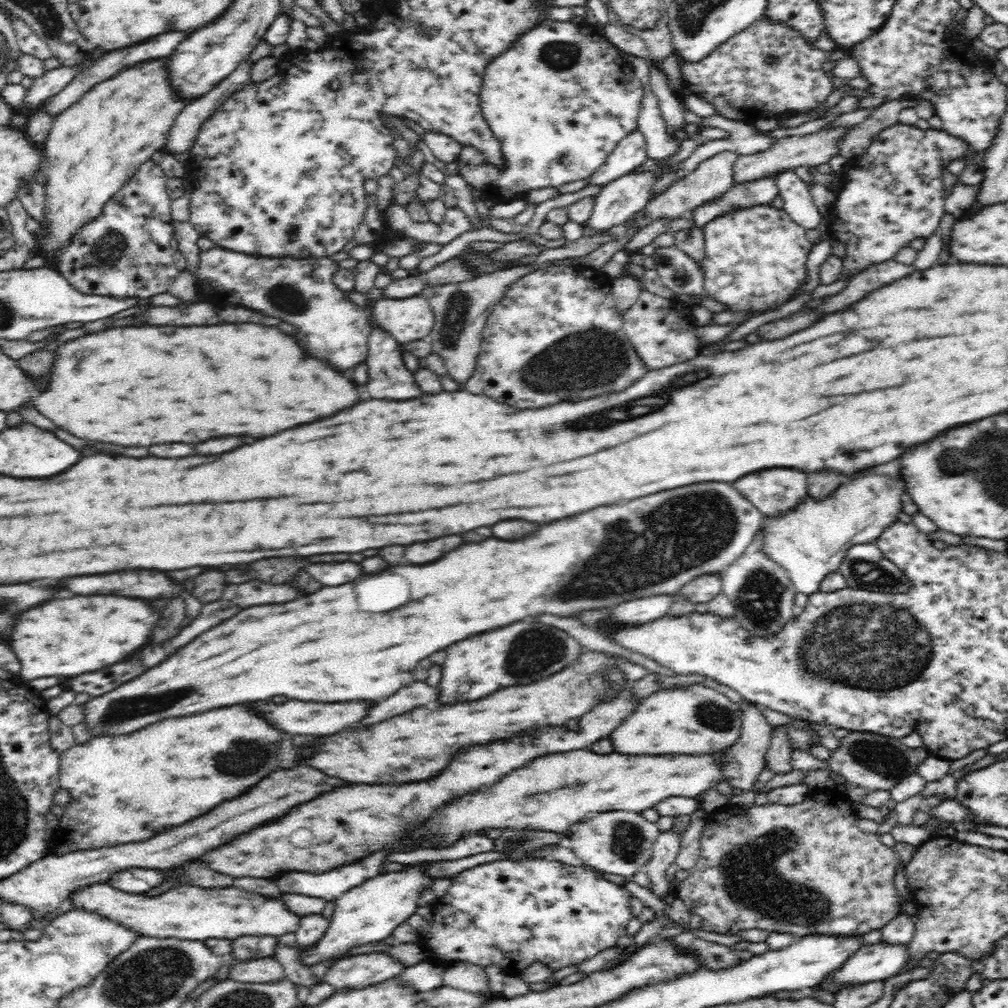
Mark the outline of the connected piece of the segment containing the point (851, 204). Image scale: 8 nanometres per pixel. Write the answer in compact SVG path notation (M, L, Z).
M892 124L880 130L866 152L854 157L847 163L843 171L844 179L836 191L834 212L828 222L832 237L846 245L847 259L840 278L847 273L864 270L870 265L893 259L901 248L908 247L916 238L932 236L945 214L947 190L944 189L943 171L956 160L968 162L978 158L976 149L968 142L959 140L956 136L947 134L944 129L928 128L926 130L916 125Z

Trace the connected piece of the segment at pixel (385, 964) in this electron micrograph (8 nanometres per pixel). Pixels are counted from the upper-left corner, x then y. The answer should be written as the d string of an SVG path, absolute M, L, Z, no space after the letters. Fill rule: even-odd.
M385 951L338 959L326 972L326 982L334 988L364 988L392 976L400 976L406 964Z

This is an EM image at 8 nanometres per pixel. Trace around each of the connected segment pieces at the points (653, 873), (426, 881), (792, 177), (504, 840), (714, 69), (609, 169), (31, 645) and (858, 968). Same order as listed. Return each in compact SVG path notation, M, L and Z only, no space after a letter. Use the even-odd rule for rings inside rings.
M671 830L660 833L654 842L650 860L643 867L651 880L652 892L658 897L664 897L671 890L667 871L676 862L676 856L680 852L680 839Z
M414 864L405 866L403 870L394 872L381 872L378 876L362 882L360 886L348 890L342 894L342 898L336 900L336 912L332 916L332 924L328 926L330 930L326 932L320 942L308 950L301 950L300 962L311 966L317 962L342 956L350 948L380 942L389 936L400 924L406 920L417 917L416 910L421 905L420 898L426 890L434 886L434 881L438 877L432 877L425 868L427 864Z
M785 171L774 177L780 196L784 201L783 210L796 224L814 230L822 224L822 214L808 193L808 184L792 171Z
M504 828L502 834L496 840L492 840L494 848L491 851L498 852L500 860L520 862L520 860L536 859L536 852L567 844L570 836L572 836L570 830L556 834L552 830Z
M763 16L718 46L702 62L687 64L679 59L678 62L682 80L694 94L712 102L725 118L752 125L780 114L810 110L826 102L835 90L831 75L822 70L828 60L828 52L806 42L799 32Z
M639 129L635 130L612 150L603 166L587 179L587 185L603 187L632 173L648 158L646 146L645 137Z
M74 596L52 600L16 618L6 644L20 660L20 676L26 680L48 676L78 676L122 662L148 642L158 616L142 600L120 596Z
M880 941L860 948L840 970L836 970L820 986L834 992L842 983L886 981L896 976L911 960L909 944Z

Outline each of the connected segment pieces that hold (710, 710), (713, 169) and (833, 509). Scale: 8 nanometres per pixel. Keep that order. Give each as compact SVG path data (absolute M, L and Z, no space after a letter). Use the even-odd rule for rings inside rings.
M696 683L657 689L608 736L614 752L624 756L708 754L730 748L742 734L739 705L724 694Z
M724 151L698 164L698 168L696 168L696 170L694 170L694 172L692 172L686 179L678 182L675 181L656 198L650 199L649 203L644 208L649 215L643 221L639 221L632 228L635 226L641 226L642 228L644 225L647 225L650 221L656 220L657 218L677 218L677 216L687 213L688 211L693 211L701 204L720 196L732 185L734 174L733 169L736 160L738 160L738 156L738 153Z
M860 476L858 480L844 484L834 498L822 504L808 500L806 504L796 506L798 510L794 514L765 518L762 527L766 533L764 551L786 569L796 593L812 595L819 592L823 578L838 571L848 548L874 542L896 520L904 484L894 490L888 490L886 484L886 476Z

